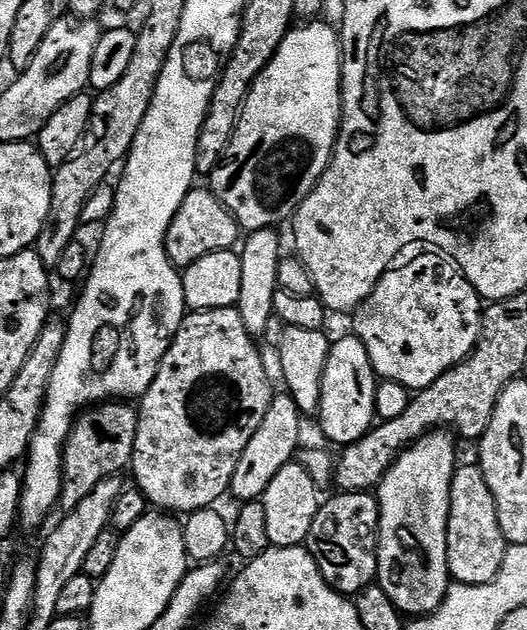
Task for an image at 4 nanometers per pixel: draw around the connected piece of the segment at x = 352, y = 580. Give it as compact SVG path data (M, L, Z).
M337 492L334 498L325 498L317 509L307 549L319 564L323 580L333 590L346 596L356 596L363 588L377 581L377 529L381 509L376 497L369 492Z

